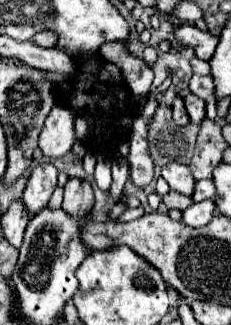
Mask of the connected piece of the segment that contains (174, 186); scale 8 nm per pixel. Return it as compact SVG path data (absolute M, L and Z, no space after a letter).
M171 162L171 164L167 164L167 166L161 170L161 176L167 180L167 184L171 186L171 190L181 192L181 194L187 194L187 196L193 194L195 180L193 180L193 174L191 174L189 166Z

